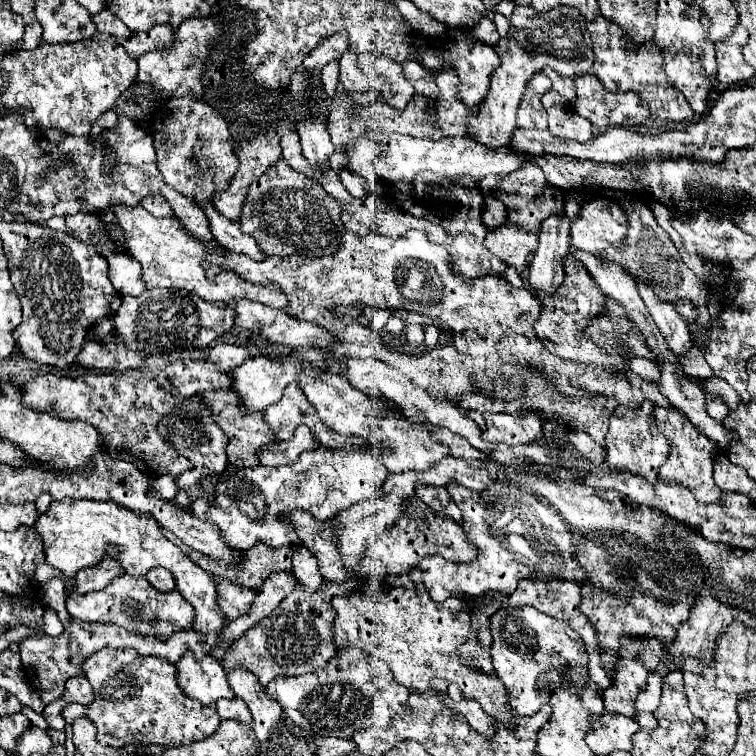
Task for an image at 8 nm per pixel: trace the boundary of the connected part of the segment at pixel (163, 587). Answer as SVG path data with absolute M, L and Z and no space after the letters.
M152 568L148 574L146 574L146 580L160 592L172 592L176 586L174 586L174 580L172 580L172 574L166 570L166 568Z

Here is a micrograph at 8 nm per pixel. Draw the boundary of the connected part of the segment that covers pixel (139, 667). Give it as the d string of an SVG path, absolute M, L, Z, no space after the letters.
M102 648L100 652L84 660L82 672L92 684L94 696L96 696L86 710L86 716L94 722L96 740L104 746L114 746L114 748L128 746L128 744L184 746L196 740L204 740L204 736L210 736L220 724L220 718L216 716L214 706L204 708L198 700L192 700L190 696L184 696L184 692L180 692L178 680L176 680L176 664L168 664L168 660L164 658L140 656L138 652L132 652L132 648L118 648L118 650Z

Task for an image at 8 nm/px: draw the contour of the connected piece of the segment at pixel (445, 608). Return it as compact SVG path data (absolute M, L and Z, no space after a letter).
M380 584L380 596L366 598L362 594L336 596L332 602L336 618L332 624L334 642L338 648L360 648L366 654L374 654L384 660L394 680L418 692L432 692L428 682L442 678L456 682L462 694L474 698L484 712L496 716L502 722L510 722L508 692L496 676L482 674L478 668L468 666L460 660L458 646L470 636L470 604L464 598L448 598L434 602L422 584L410 588L394 588Z

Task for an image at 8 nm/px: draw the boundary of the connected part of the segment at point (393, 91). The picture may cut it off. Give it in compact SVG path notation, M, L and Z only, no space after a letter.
M356 52L364 54L362 58L358 58L358 68L362 70L366 76L370 74L370 86L374 90L378 90L384 98L384 102L396 110L406 108L406 104L412 100L414 96L414 86L402 76L402 68L398 64L394 64L392 60L384 58L384 54L376 54L376 52Z

